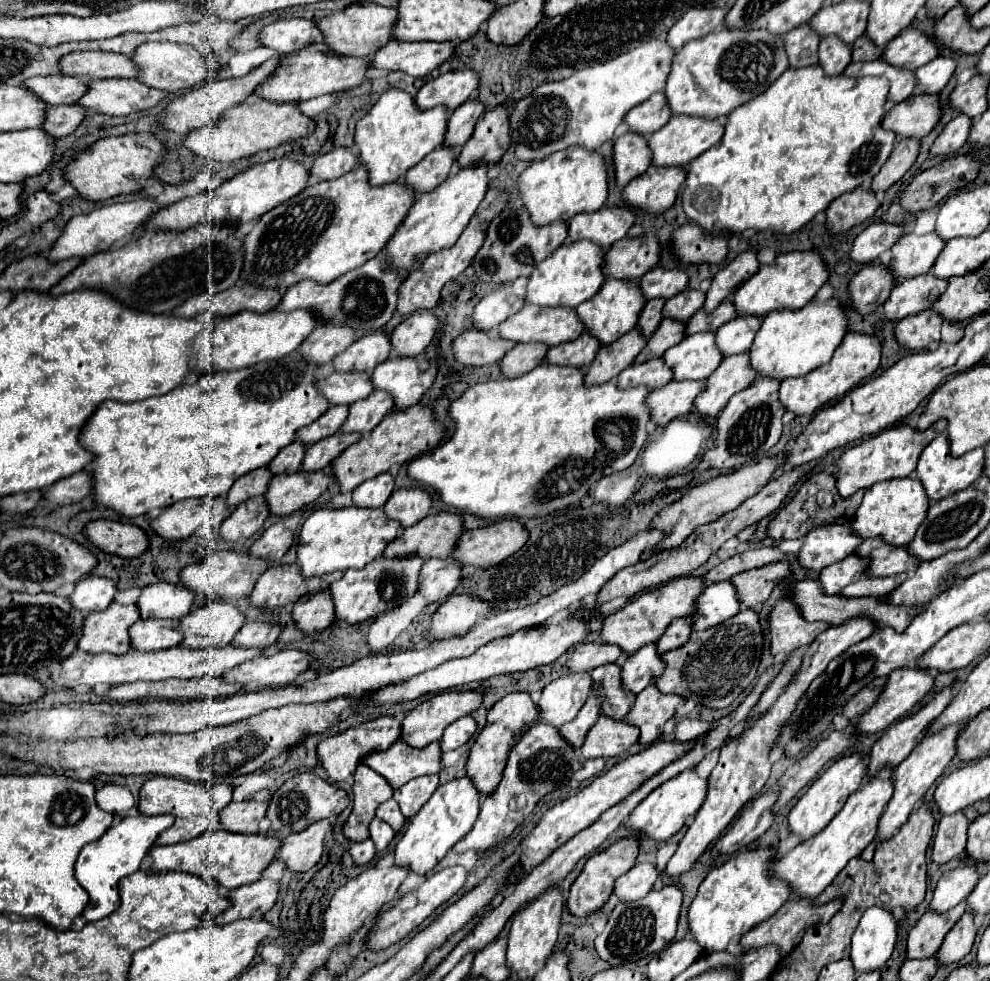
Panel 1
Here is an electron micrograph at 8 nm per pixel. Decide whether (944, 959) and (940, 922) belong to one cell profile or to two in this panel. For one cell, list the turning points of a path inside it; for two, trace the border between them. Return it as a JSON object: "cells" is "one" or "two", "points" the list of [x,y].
{"cells":"two","points":[[935,956],[941,945],[943,945],[947,933],[953,929],[955,923],[959,921],[967,910]]}

